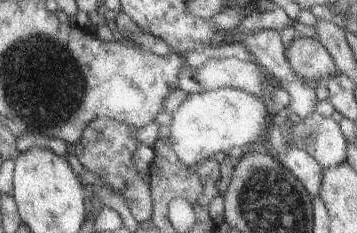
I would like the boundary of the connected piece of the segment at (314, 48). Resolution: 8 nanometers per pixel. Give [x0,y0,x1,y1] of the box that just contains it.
[284,34,336,84]

